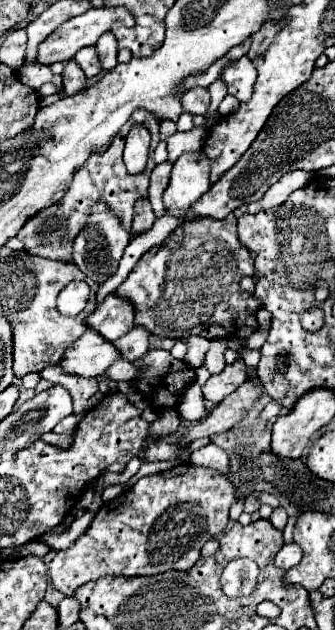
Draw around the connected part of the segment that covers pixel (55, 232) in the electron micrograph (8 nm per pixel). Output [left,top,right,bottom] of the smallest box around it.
[16,109,160,261]

